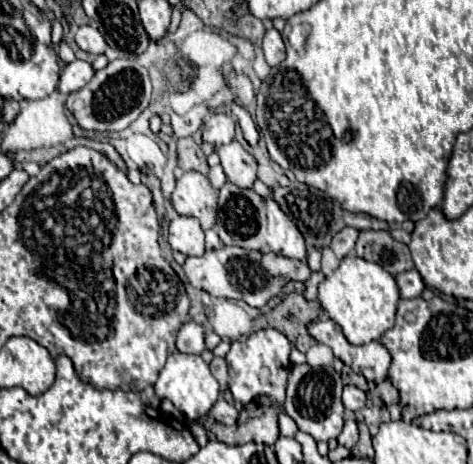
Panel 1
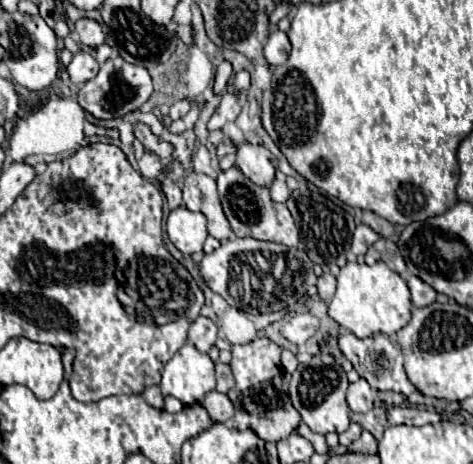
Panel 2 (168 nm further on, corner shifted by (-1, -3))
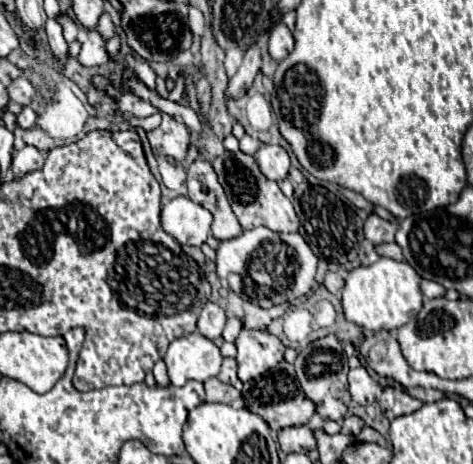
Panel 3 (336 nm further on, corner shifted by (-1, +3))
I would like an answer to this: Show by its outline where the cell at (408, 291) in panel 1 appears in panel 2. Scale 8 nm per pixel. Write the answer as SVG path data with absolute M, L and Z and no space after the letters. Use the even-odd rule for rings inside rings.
M411 276L407 280L407 284L409 284L409 290L411 290L413 306L429 306L429 304L435 302L437 292L429 284L423 284L423 280L419 280L417 276Z

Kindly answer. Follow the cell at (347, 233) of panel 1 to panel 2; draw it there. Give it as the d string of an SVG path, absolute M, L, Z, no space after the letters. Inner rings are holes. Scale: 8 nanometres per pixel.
M359 224L357 230L355 230L355 234L353 234L351 250L353 250L355 254L365 254L367 248L369 248L369 244L375 244L379 238L381 238L381 236L379 236L373 228L369 228L369 226L365 226L365 224Z

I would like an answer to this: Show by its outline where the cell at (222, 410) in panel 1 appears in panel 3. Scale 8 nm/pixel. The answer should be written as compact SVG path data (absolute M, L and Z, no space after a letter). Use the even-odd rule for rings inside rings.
M209 378L205 382L205 392L207 392L207 402L221 402L221 404L231 404L233 400L239 398L239 392L231 384L223 384L217 378Z

